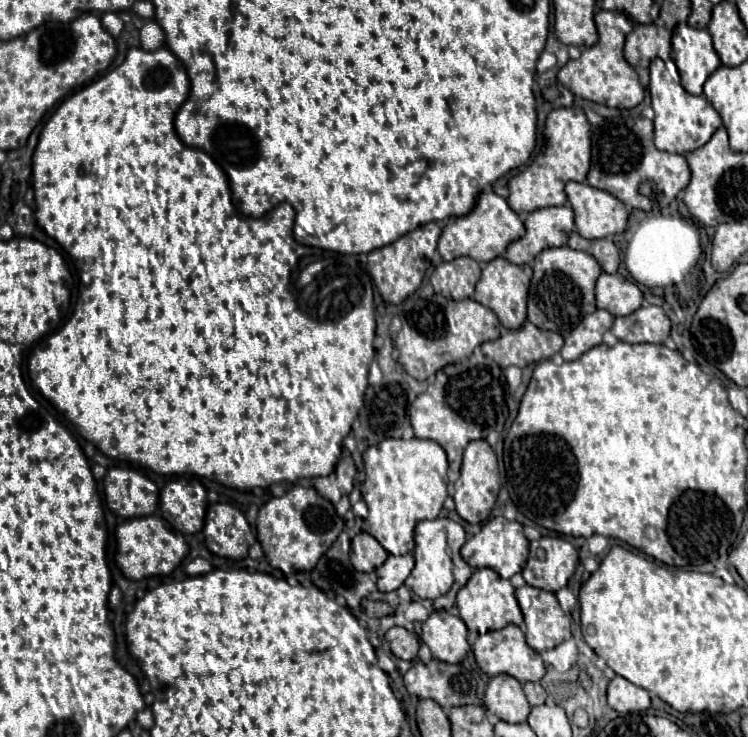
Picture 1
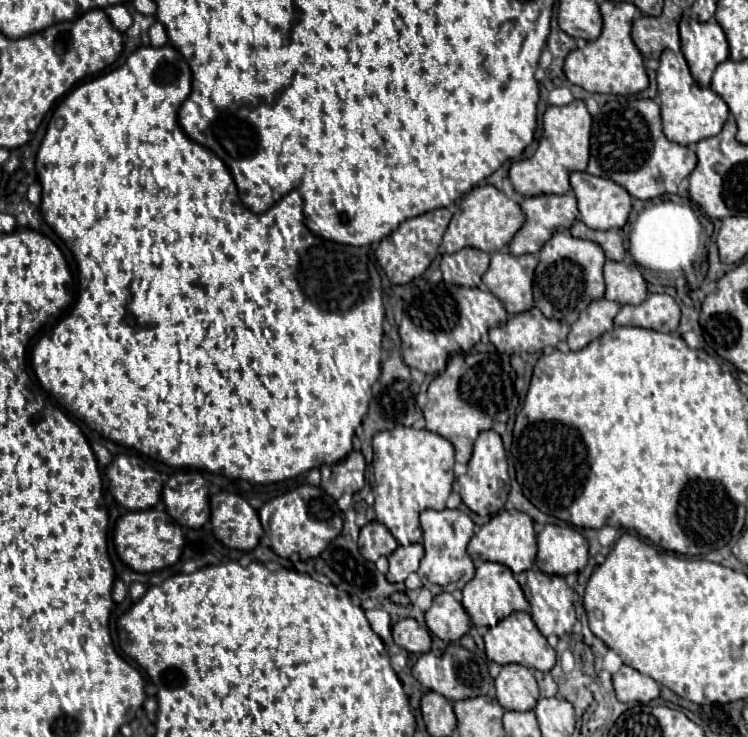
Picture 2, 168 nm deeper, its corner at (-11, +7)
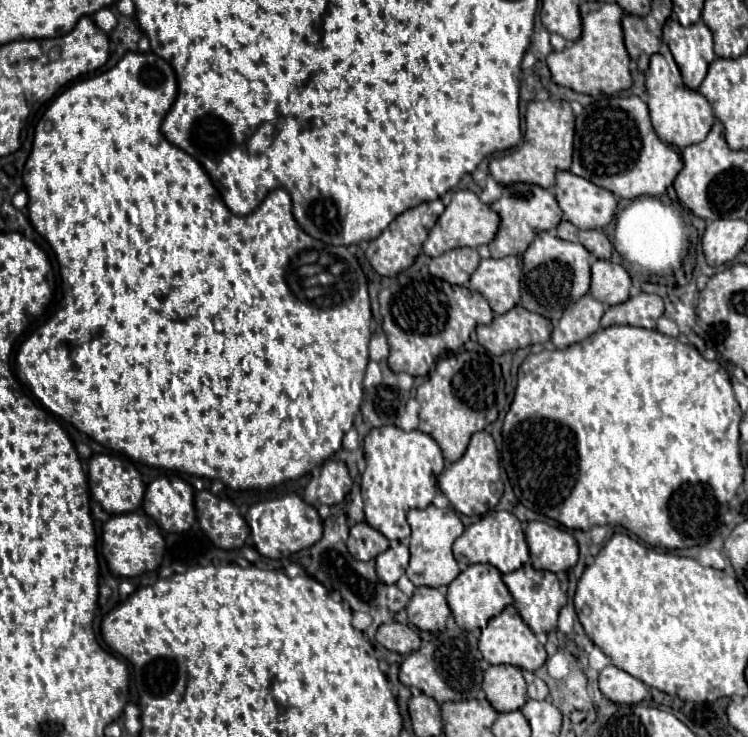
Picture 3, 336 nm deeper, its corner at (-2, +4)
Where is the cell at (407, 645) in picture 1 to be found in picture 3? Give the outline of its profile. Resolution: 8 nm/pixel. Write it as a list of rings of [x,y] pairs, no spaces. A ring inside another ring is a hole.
[[[400,622],[382,624],[376,632],[376,640],[384,648],[398,652],[402,656],[408,656],[420,648],[420,636],[412,628],[408,628],[406,624],[400,624]]]

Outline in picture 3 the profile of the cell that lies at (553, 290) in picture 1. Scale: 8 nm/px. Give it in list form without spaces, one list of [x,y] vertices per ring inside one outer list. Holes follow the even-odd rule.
[[[538,232],[530,248],[524,252],[524,270],[522,270],[522,300],[520,304],[546,316],[554,324],[562,318],[562,312],[578,302],[590,290],[590,262],[592,254],[576,242],[566,242],[550,232]]]

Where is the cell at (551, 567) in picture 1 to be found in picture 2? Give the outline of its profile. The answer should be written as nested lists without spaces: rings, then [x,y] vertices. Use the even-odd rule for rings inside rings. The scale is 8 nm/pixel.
[[[545,525],[537,535],[539,553],[535,565],[543,573],[567,575],[587,565],[587,539],[573,527]]]

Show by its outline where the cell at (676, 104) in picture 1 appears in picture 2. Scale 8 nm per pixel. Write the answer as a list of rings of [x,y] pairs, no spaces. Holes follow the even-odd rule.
[[[669,49],[661,53],[661,61],[657,69],[657,85],[659,85],[659,99],[661,99],[663,133],[669,141],[679,145],[695,145],[701,139],[713,137],[723,129],[729,117],[729,107],[725,105],[725,101],[709,87],[697,85],[687,65],[679,61],[679,57]]]

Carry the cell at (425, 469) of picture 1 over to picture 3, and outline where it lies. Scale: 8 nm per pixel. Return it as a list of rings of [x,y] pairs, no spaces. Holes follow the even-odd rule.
[[[382,426],[372,428],[364,438],[364,458],[366,472],[362,474],[360,486],[366,522],[388,540],[408,538],[408,510],[426,508],[436,496],[438,476],[444,470],[442,450],[432,436],[426,436],[420,430],[404,432],[398,426]]]

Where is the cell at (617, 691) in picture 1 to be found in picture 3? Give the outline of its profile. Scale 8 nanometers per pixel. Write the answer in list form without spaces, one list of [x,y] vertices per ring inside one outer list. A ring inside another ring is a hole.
[[[610,664],[600,672],[600,692],[618,704],[640,704],[648,694],[648,686]]]

